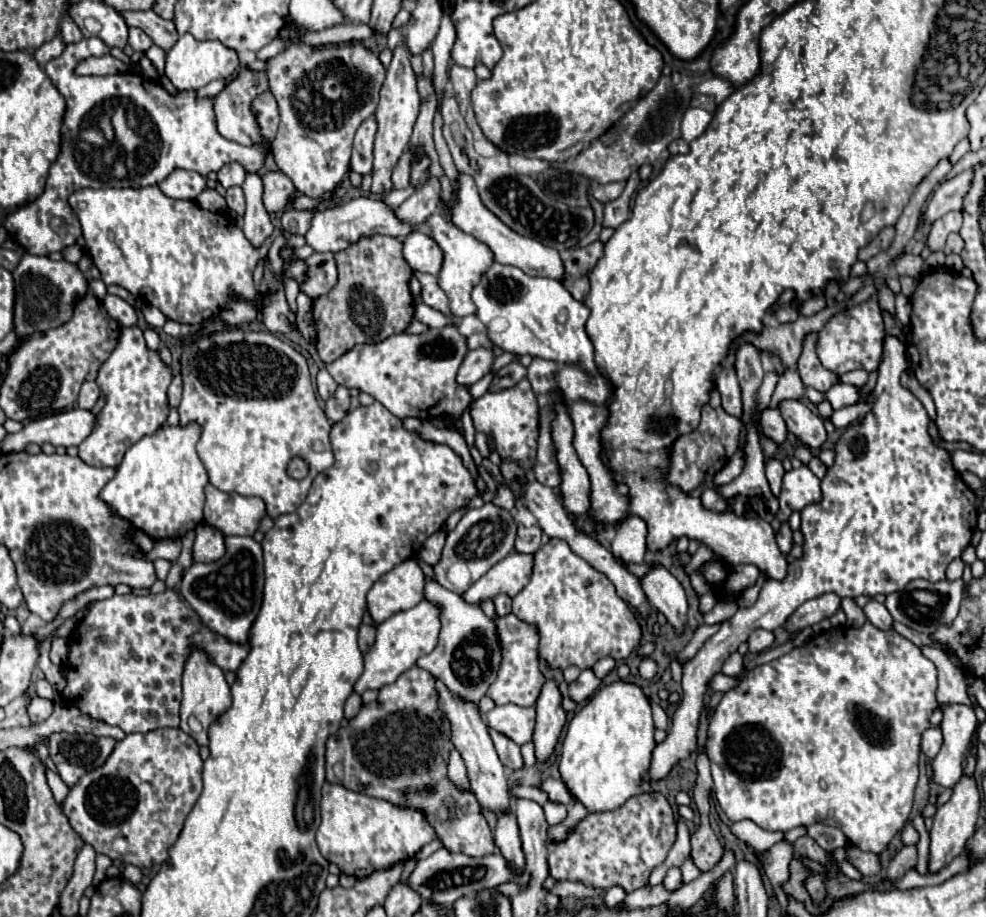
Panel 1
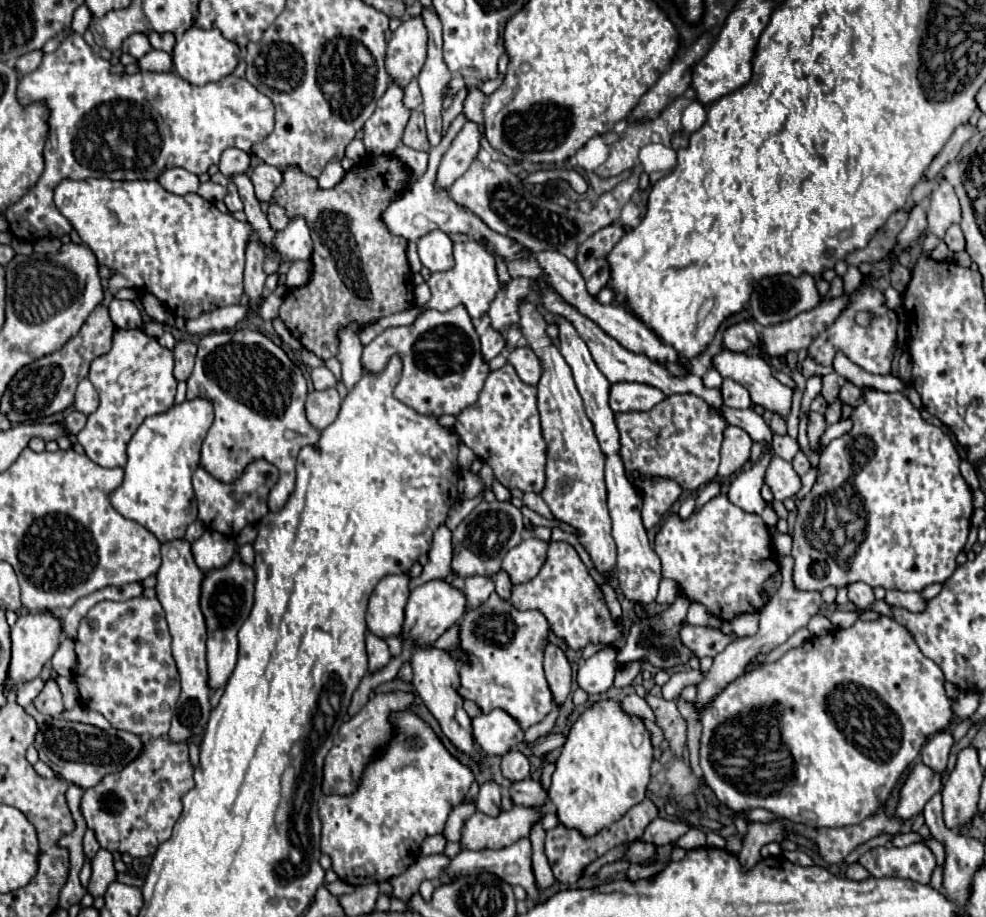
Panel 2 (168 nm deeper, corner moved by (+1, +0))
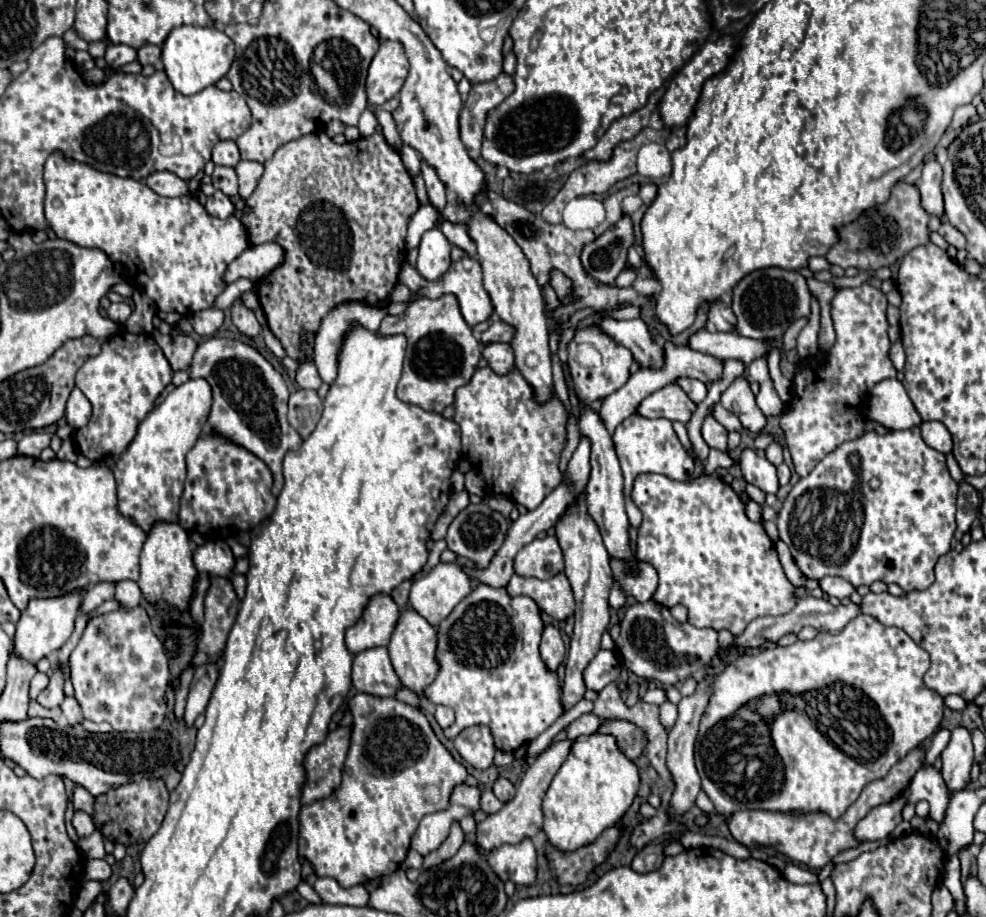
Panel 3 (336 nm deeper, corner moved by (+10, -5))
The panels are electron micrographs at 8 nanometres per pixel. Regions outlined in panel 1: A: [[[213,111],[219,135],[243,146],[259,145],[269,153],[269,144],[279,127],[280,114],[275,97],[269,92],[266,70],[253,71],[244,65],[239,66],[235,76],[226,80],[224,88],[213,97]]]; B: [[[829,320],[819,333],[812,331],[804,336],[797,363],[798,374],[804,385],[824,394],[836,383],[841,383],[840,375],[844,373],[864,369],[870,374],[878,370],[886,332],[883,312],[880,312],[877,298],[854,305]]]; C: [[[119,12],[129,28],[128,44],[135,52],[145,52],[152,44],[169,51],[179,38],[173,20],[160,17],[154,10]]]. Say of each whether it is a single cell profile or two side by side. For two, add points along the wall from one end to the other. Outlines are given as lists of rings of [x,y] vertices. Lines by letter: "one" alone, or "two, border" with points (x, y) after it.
A: two, border (268, 92), (262, 92), (252, 102), (252, 112), (257, 120), (261, 135), (269, 143)
B: two, border (819, 333), (816, 348), (817, 357), (827, 368), (839, 376)
C: two, border (129, 28), (138, 26), (154, 43)

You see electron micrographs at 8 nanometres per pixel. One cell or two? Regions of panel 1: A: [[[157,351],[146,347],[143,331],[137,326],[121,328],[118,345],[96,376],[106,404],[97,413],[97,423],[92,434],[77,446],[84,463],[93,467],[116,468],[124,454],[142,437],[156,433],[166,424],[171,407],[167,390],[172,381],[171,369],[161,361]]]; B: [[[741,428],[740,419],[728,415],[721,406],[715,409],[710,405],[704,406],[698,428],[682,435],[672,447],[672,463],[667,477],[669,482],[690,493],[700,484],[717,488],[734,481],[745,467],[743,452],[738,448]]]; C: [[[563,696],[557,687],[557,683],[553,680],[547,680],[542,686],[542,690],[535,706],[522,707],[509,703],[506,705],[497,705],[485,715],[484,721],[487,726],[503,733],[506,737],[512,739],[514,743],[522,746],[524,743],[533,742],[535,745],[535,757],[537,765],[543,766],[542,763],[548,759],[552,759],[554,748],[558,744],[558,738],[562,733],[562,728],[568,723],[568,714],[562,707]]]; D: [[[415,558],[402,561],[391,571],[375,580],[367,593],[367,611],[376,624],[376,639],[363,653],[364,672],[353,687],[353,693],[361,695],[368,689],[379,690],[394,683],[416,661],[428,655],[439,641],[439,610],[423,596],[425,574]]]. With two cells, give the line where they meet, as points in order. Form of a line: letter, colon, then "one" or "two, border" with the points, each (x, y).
A: one
B: two, border (738, 449), (712, 478), (711, 484)
C: two, border (535, 706), (536, 716), (532, 740)
D: two, border (423, 599), (410, 608), (392, 614), (376, 625)

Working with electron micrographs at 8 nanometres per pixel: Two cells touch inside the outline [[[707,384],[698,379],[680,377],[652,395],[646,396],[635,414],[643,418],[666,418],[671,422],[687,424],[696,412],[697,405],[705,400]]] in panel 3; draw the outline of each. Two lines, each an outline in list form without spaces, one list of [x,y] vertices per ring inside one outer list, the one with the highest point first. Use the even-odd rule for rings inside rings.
[[[680,377],[680,379],[674,380],[673,384],[680,385],[683,392],[687,394],[688,398],[693,403],[699,405],[705,400],[707,395],[707,384],[698,379],[688,379],[687,377]]]
[[[670,383],[657,392],[652,392],[652,395],[646,396],[639,407],[636,407],[635,414],[643,418],[666,418],[671,422],[687,424],[696,409],[696,403],[688,398],[680,385]]]

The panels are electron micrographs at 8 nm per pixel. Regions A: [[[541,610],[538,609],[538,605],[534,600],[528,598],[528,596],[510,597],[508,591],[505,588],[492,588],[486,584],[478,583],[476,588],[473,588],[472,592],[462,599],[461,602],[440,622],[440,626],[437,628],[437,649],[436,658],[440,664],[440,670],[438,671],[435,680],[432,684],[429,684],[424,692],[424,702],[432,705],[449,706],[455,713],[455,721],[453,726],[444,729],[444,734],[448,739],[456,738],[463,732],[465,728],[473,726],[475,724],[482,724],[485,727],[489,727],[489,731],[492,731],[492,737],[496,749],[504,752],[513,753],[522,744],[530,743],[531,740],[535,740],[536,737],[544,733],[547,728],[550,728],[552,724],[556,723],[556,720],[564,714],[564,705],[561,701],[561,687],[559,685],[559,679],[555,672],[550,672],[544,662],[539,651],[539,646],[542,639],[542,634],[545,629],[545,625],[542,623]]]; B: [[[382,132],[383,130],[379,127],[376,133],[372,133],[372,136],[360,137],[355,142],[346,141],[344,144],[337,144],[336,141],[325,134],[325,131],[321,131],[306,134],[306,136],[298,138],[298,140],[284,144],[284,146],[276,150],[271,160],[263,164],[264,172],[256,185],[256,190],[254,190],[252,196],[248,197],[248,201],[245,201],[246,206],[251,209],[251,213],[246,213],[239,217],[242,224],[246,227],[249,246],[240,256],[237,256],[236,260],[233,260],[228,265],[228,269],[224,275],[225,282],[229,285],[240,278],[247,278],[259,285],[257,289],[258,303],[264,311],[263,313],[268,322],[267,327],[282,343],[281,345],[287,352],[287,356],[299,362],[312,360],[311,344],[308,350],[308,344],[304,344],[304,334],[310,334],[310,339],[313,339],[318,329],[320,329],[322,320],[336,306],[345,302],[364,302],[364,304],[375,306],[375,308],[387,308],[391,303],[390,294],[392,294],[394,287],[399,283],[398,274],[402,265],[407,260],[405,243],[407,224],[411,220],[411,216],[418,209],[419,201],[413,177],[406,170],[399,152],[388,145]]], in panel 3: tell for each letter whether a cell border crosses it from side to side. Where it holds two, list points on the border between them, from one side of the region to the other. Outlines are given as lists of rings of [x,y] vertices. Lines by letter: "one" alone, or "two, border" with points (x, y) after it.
A: one
B: two, border (249, 245), (275, 240), (284, 250), (283, 261), (258, 284)

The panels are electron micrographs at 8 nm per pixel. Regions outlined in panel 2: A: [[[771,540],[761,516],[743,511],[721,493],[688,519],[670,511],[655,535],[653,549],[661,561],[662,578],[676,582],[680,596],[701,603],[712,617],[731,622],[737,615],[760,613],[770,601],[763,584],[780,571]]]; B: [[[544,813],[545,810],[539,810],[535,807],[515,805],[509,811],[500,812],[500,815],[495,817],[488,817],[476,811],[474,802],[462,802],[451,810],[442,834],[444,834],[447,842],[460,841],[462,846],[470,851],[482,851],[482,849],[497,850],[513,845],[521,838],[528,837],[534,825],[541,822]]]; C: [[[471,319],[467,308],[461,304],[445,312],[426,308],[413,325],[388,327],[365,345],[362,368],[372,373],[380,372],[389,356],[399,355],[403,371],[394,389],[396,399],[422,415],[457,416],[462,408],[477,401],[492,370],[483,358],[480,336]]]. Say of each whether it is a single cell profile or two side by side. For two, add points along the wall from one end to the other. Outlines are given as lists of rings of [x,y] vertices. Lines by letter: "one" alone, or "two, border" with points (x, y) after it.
A: one
B: two, border (476, 812), (462, 826), (460, 840)
C: one

